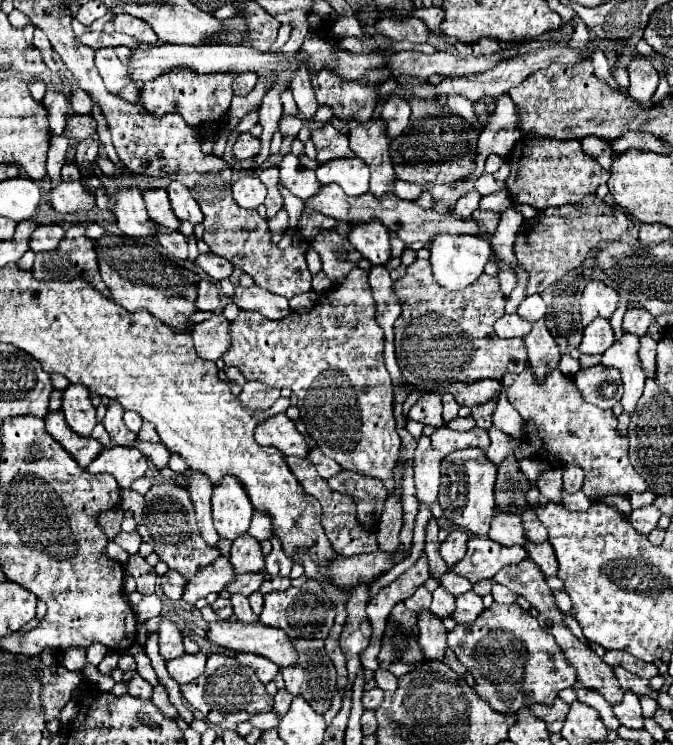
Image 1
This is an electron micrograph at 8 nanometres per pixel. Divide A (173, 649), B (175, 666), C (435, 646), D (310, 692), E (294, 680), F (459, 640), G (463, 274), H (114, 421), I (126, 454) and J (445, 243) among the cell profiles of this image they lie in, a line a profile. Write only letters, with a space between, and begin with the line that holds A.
A
B
C
D E
F
G J
H
I

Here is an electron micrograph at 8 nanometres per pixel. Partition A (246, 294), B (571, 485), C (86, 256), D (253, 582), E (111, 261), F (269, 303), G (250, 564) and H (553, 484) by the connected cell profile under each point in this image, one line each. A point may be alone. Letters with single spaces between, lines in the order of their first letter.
A F
B
C
D
E
G
H

